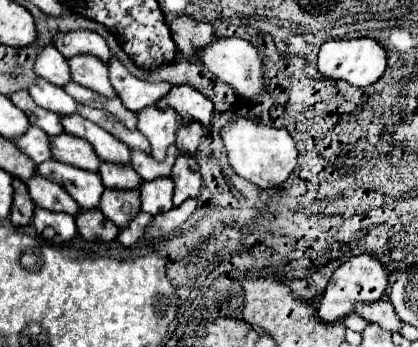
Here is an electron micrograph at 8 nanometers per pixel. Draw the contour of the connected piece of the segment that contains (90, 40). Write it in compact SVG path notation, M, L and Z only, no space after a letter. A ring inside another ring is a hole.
M72 31L72 33L58 33L54 37L54 47L64 55L64 59L72 59L74 55L94 55L102 59L102 63L110 63L110 49L106 41L94 31Z

